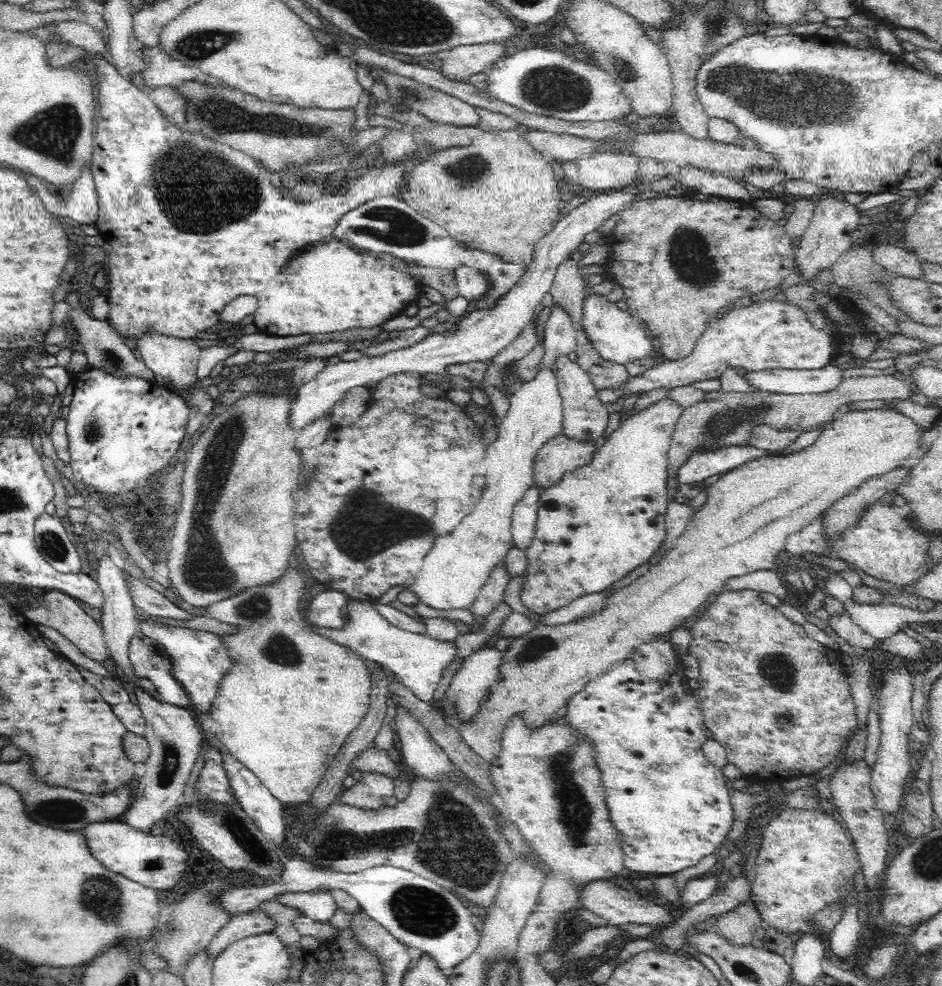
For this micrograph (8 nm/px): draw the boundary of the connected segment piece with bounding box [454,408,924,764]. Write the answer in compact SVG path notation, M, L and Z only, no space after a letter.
M895 408L872 410L855 409L834 418L833 422L828 424L828 426L824 428L824 432L816 438L814 444L810 444L808 448L804 448L804 450L800 450L800 452L783 456L777 454L767 455L762 459L754 460L749 464L744 464L744 466L736 468L730 473L722 475L719 480L709 488L706 502L699 508L696 514L694 514L694 518L690 518L685 532L675 540L672 549L666 551L657 564L650 565L649 571L646 572L644 576L640 576L640 578L637 578L632 584L618 589L614 596L610 596L610 598L608 598L608 606L606 606L602 612L598 612L598 614L594 614L594 616L590 616L590 618L584 618L584 620L570 622L571 624L565 626L537 627L531 632L528 632L528 634L505 642L501 646L501 659L500 664L497 666L499 679L487 688L485 699L479 702L479 707L471 716L471 719L469 721L462 721L461 724L454 724L455 730L457 730L457 736L459 736L461 742L464 743L464 746L469 748L477 758L483 760L486 764L492 764L492 762L498 758L498 754L500 754L502 732L506 730L506 724L512 720L512 716L519 716L519 719L529 732L536 732L538 728L542 728L546 722L549 722L550 714L554 714L554 712L560 710L573 694L580 692L585 687L585 684L603 680L609 669L621 660L628 658L631 650L634 649L636 645L645 643L652 638L655 639L658 635L666 635L670 631L678 628L678 626L684 624L688 616L694 614L697 609L702 607L702 604L708 596L724 590L723 586L726 580L737 576L744 576L755 570L775 570L776 556L780 551L785 550L784 544L789 534L808 526L810 521L820 511L826 510L835 500L842 498L847 492L850 492L855 486L858 486L868 477L882 475L886 472L890 472L890 470L894 468L902 467L905 460L908 460L910 456L914 456L918 450L922 450L922 438L924 438L924 427L920 426L920 424L916 424L912 418L902 414L902 410L899 412Z

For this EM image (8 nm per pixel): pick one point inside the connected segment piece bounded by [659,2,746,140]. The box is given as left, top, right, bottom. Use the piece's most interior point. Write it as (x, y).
(702, 29)

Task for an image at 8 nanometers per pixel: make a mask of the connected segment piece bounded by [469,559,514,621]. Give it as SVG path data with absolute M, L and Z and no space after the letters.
M505 559L490 572L490 578L480 590L478 598L475 598L472 608L469 609L475 618L479 618L479 621L485 619L494 609L502 607L503 588L508 581L514 580L508 575L504 562Z

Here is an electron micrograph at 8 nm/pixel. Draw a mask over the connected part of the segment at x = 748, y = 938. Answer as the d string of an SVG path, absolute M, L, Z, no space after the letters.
M750 900L744 906L738 906L736 910L717 917L711 929L731 944L752 945L753 940L764 931L764 928L760 928L761 923L759 913Z

